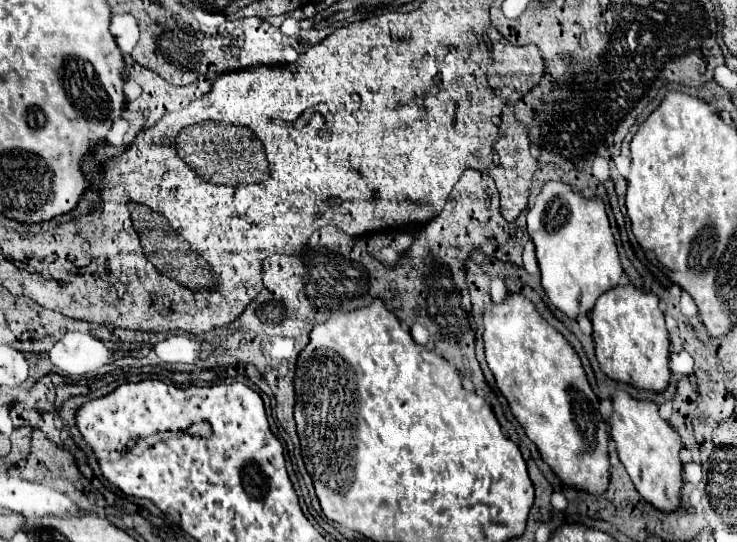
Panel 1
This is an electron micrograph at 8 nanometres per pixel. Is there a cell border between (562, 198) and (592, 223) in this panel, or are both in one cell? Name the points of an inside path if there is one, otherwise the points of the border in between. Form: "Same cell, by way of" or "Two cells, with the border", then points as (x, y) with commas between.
Same cell, by way of (576, 203)

